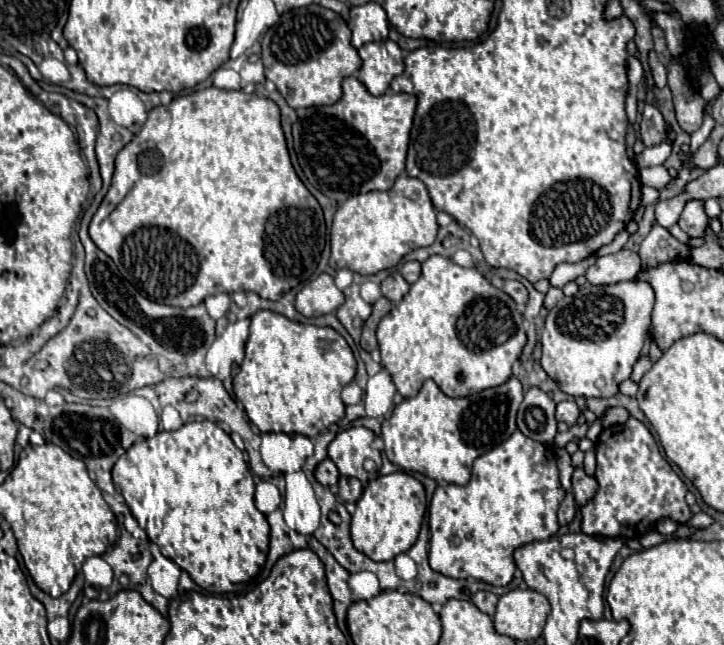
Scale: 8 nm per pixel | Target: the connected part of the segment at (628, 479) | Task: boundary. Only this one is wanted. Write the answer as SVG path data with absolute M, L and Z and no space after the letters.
M629 418L625 424L605 428L597 440L597 492L581 506L581 530L589 536L639 540L661 518L669 518L677 524L687 524L693 518L689 504L685 502L687 486L661 456L659 446L647 426L637 418Z

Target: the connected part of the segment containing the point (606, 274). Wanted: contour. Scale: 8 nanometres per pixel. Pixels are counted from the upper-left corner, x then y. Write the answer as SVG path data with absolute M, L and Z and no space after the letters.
M627 248L619 250L617 254L609 254L599 258L587 272L587 280L595 286L601 284L617 284L623 280L633 280L641 270L641 260L637 252Z

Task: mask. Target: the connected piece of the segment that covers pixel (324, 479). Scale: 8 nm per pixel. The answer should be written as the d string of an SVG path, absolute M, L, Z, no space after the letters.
M325 458L325 460L317 466L317 470L315 470L315 478L317 478L319 484L323 484L323 486L335 486L337 480L339 480L339 470L337 470L337 466L335 466L329 458Z

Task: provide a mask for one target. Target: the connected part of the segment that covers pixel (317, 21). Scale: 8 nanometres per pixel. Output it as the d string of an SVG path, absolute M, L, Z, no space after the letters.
M311 4L295 8L281 16L263 36L265 76L275 82L281 96L291 108L309 108L335 104L341 96L341 82L361 68L361 58L351 44L347 22L333 10Z

